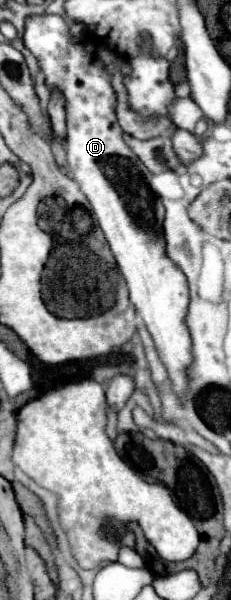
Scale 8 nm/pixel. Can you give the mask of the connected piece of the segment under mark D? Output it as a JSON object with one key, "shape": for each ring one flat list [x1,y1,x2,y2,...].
{"shape":[[30,17,26,21,24,43,38,59,46,75,46,85,60,89,66,97,66,151,72,177,88,197,118,269,126,279,130,301,154,339,156,353,168,371,174,393,184,401,190,381,188,367,194,361,192,337,186,327,190,295,186,275,166,255,162,229,164,205,152,191,152,173,122,139,122,129,114,113,116,93,104,69,100,63,94,63,94,55,86,53,82,43,70,41,68,25,60,17]]}

